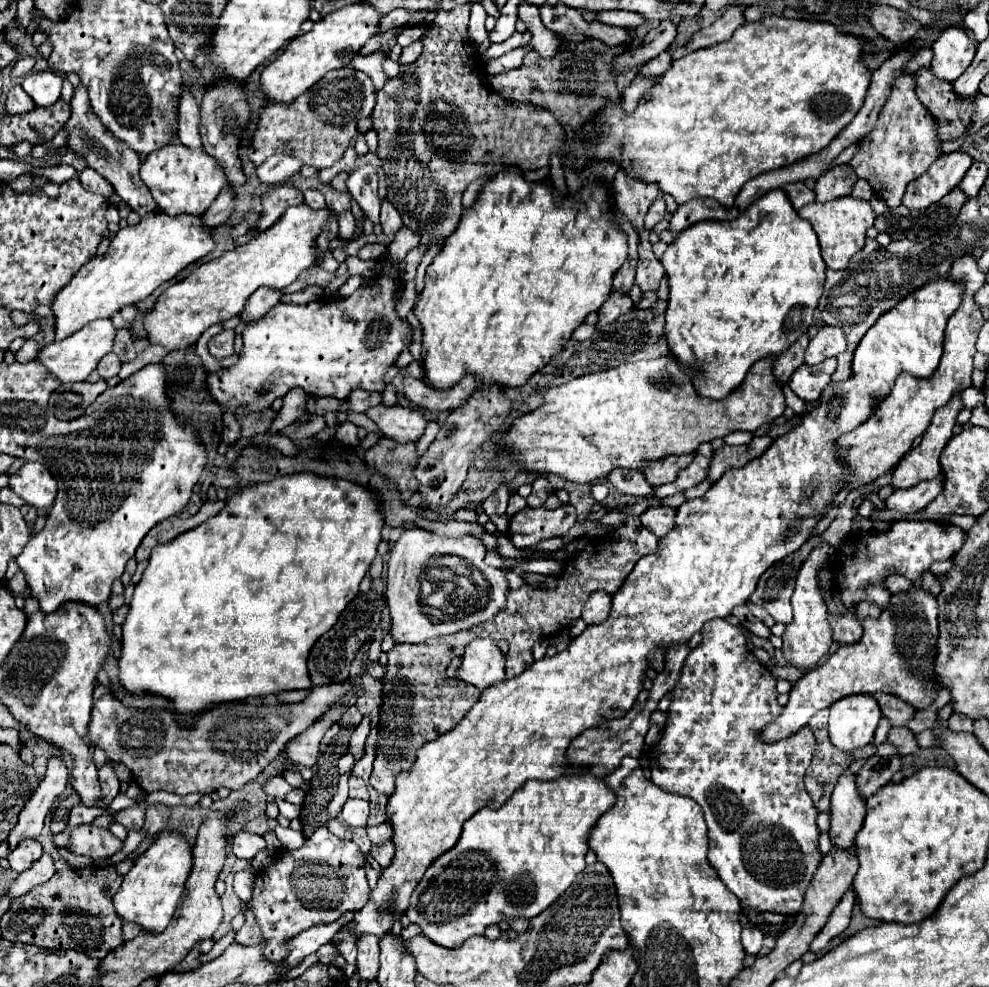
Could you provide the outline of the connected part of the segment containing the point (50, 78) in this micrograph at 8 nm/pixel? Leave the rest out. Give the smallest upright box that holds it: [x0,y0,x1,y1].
[21,70,63,106]

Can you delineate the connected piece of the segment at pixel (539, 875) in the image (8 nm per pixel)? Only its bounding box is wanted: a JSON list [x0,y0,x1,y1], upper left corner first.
[407,776,615,948]

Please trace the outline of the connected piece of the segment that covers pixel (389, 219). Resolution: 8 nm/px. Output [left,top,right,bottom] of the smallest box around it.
[381,200,401,236]

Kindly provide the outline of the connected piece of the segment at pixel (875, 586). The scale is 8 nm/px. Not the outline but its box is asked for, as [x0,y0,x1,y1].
[829,520,965,644]

